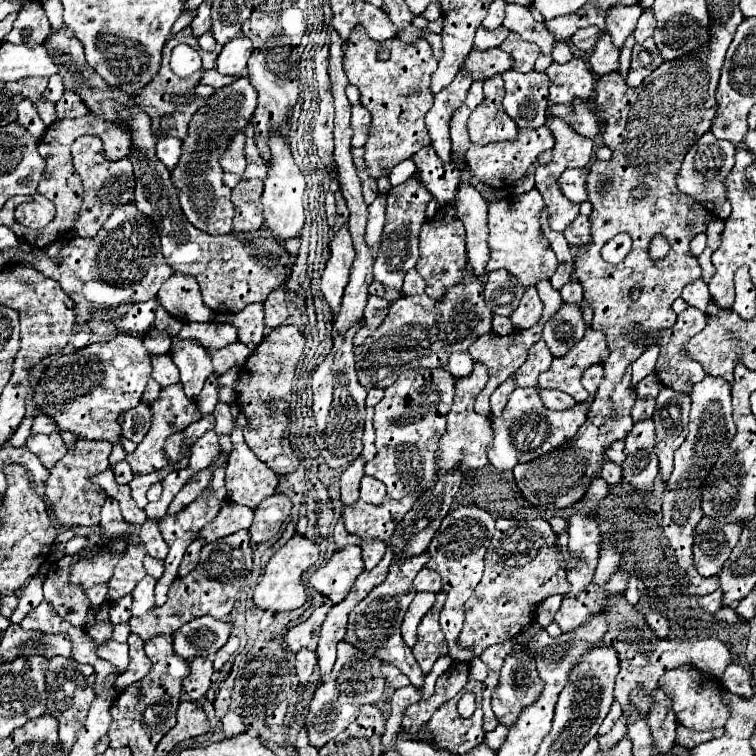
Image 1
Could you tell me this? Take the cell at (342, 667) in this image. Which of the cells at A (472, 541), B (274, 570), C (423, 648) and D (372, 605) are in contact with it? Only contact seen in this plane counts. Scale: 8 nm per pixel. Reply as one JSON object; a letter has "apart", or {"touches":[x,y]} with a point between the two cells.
{"A":"apart","B":"apart","C":"apart","D":{"touches":[364,650]}}

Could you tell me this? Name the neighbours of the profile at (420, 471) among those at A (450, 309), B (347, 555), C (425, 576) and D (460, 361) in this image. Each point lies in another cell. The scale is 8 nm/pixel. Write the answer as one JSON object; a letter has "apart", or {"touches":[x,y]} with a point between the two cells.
{"A":{"touches":[412,369]},"B":"apart","C":"apart","D":{"touches":[450,373]}}

